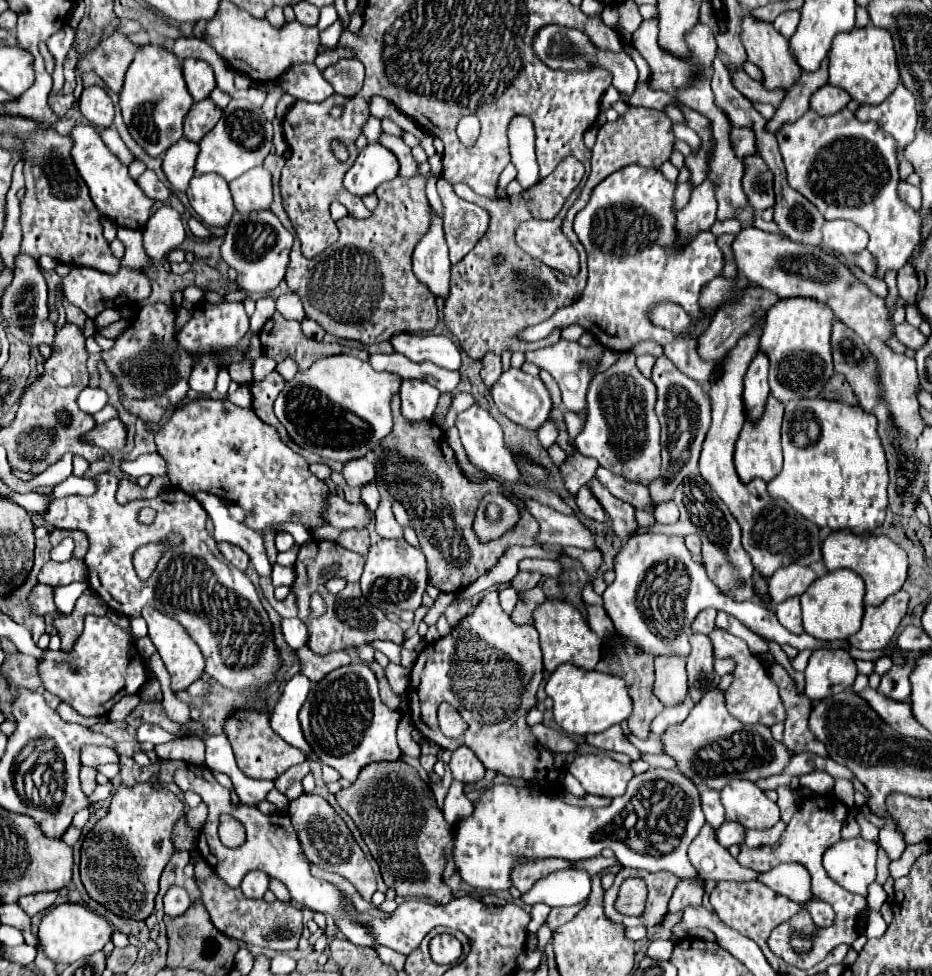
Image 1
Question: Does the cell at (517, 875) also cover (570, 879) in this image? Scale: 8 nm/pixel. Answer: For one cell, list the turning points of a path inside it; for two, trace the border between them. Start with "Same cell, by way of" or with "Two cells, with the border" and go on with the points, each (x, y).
Two cells, with the border (522, 894), (529, 893), (535, 887), (536, 882), (545, 878), (548, 874), (572, 869)

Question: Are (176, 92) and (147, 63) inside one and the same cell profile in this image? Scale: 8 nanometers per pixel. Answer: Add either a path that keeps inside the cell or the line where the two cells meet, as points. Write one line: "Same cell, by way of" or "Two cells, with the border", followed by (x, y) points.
Same cell, by way of (172, 95)

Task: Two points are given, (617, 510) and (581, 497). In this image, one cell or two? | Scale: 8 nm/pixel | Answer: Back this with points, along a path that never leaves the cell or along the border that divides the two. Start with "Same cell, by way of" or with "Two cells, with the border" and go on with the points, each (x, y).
Two cells, with the border (587, 485), (596, 497), (596, 500), (604, 508), (608, 520)

